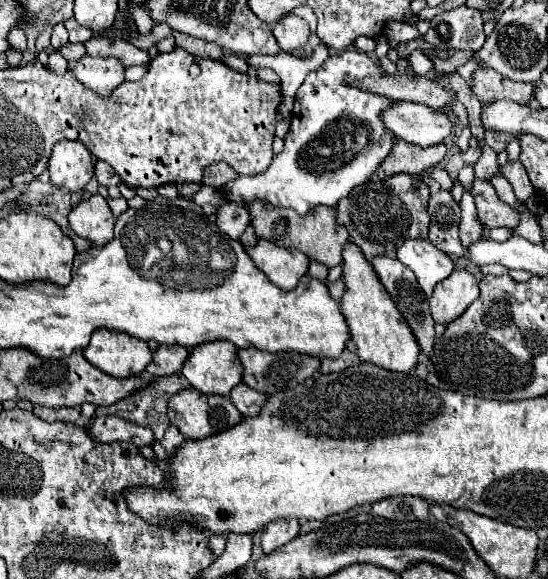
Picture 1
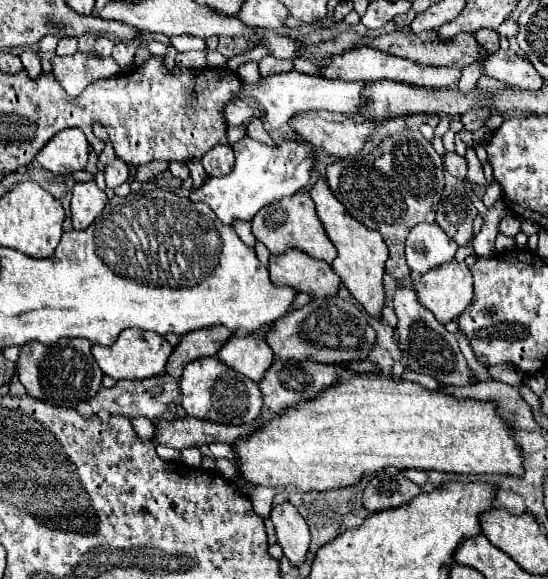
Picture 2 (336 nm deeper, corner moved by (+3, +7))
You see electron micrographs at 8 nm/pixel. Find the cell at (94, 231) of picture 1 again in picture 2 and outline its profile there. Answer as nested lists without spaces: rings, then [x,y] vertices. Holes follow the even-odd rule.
[[[95,181],[75,183],[71,197],[73,229],[85,229],[87,225],[91,225],[105,205],[107,205],[107,195],[95,185]]]

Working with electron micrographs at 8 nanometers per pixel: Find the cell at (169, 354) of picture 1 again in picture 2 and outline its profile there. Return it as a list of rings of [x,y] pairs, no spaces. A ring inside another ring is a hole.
[[[215,325],[211,329],[199,329],[197,333],[187,333],[181,337],[179,345],[175,347],[167,373],[175,379],[181,377],[181,369],[201,357],[211,357],[217,355],[217,351],[227,343],[229,337],[233,337],[235,331],[227,329],[225,325]]]

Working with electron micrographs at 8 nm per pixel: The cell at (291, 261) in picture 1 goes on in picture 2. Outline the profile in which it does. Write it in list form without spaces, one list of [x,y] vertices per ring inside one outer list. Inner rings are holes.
[[[299,249],[271,255],[269,275],[273,285],[289,285],[311,297],[335,297],[341,287],[341,279],[329,263],[313,259]]]

